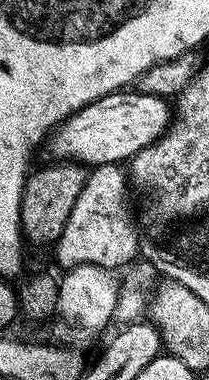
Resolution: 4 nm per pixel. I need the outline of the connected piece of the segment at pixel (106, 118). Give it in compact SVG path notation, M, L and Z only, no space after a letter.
M137 89L114 91L103 99L84 105L84 109L69 115L59 127L55 127L48 136L48 148L58 161L83 165L121 164L158 140L169 127L171 118L171 104L158 95Z

